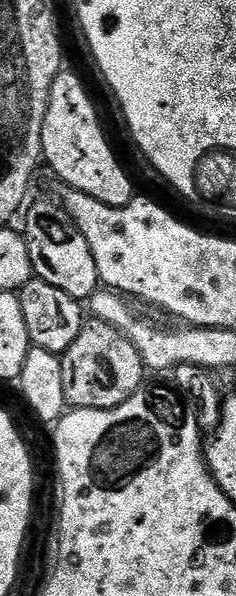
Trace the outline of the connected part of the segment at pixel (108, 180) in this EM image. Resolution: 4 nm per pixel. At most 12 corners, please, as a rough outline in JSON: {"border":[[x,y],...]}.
{"border":[[87,81],[52,82],[45,163],[108,206],[136,195]]}

